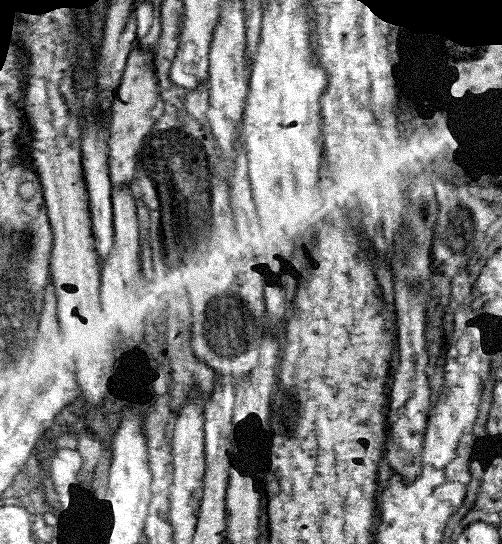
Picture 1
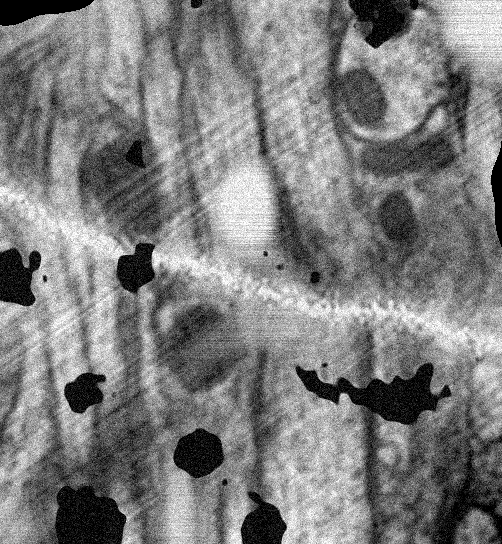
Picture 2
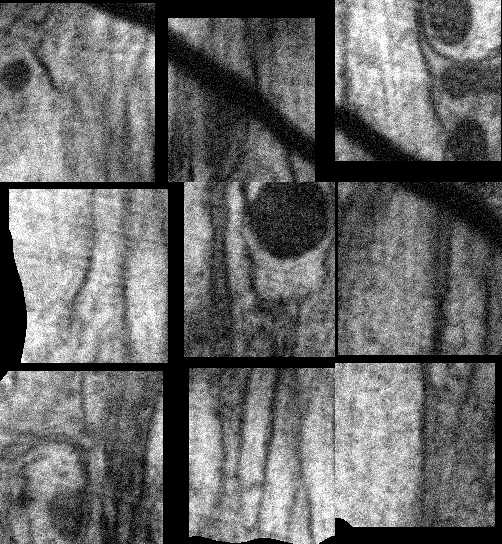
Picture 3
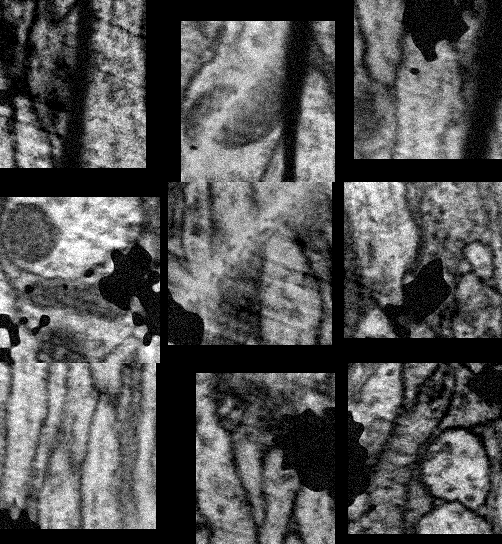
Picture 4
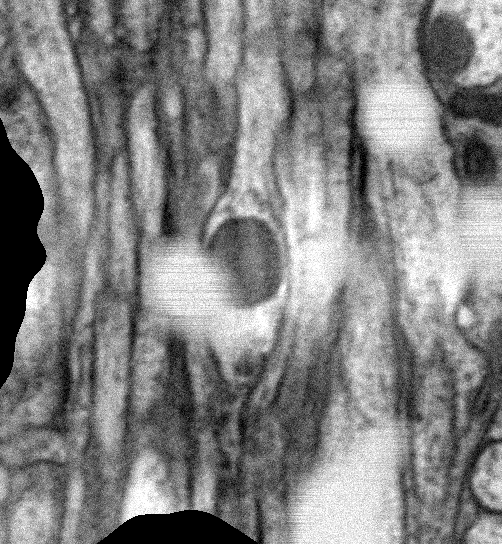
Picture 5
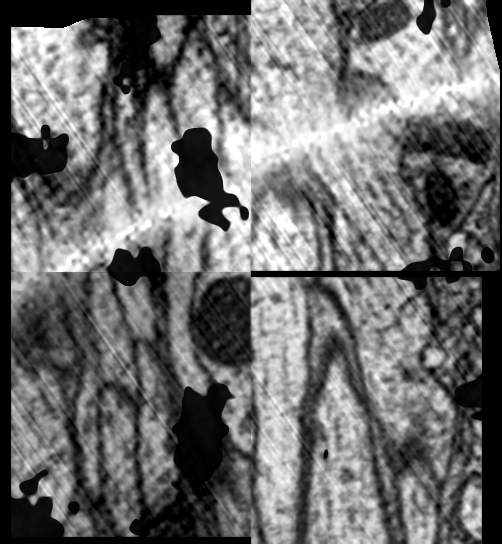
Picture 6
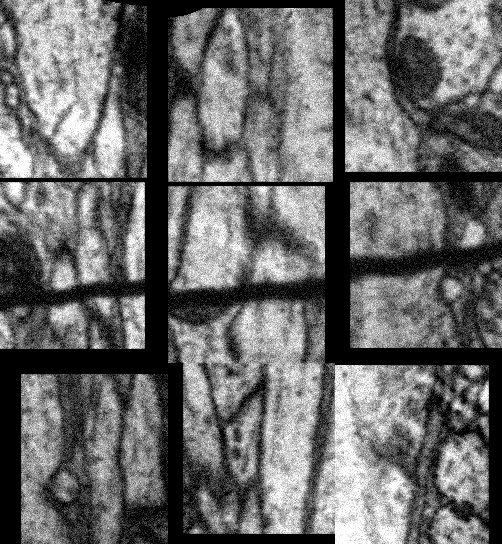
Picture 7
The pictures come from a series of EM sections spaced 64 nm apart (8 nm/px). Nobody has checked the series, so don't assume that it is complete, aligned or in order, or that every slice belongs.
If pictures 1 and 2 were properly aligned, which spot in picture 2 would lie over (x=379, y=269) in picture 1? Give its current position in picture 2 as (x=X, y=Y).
(x=319, y=264)

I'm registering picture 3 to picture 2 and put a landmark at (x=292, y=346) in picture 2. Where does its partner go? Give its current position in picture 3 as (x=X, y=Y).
(x=371, y=213)

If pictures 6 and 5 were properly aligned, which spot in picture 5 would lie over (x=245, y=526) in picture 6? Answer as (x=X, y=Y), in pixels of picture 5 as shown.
(x=225, y=468)

